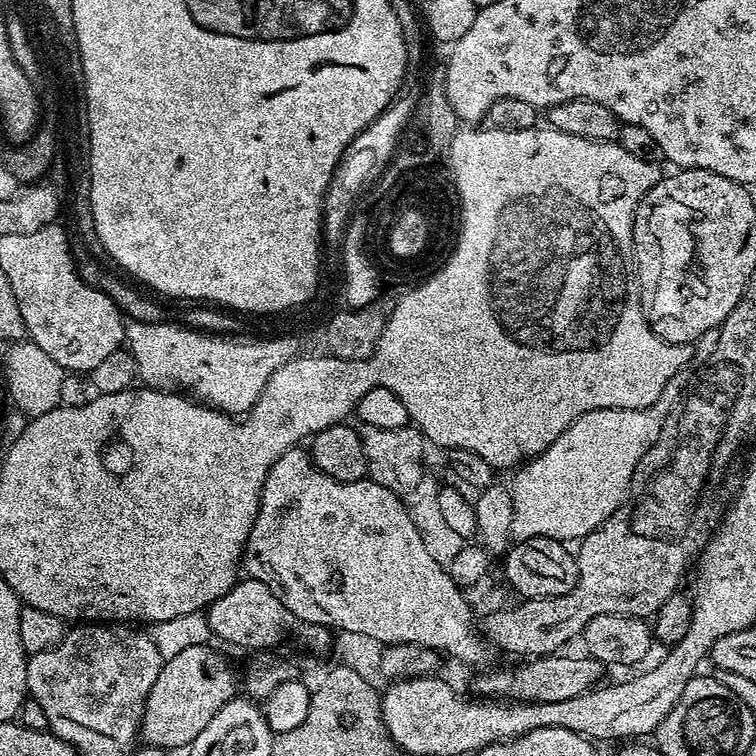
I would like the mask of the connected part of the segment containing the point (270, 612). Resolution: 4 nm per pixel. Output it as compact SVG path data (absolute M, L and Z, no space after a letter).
M251 578L237 579L236 585L226 594L222 594L222 598L218 598L206 609L208 625L215 639L225 640L228 644L233 644L236 648L260 648L256 650L264 650L267 644L276 644L280 640L280 636L284 636L287 632L292 632L298 627L296 615L290 610L286 610L286 606L278 597L270 590L270 586L266 586L262 582Z

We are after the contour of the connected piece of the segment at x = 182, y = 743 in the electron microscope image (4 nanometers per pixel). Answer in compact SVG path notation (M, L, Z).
M208 644L190 646L182 654L165 660L162 670L158 670L140 719L139 739L153 748L187 749L202 734L210 718L236 695L236 672L228 665L227 658L219 656Z

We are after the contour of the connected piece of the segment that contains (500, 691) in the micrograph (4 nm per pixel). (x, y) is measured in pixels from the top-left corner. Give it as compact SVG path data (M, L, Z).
M581 654L577 660L564 655L537 656L516 662L513 668L492 668L473 682L473 693L497 702L566 702L566 698L578 698L578 694L592 691L605 679L605 665L600 661L587 654Z

